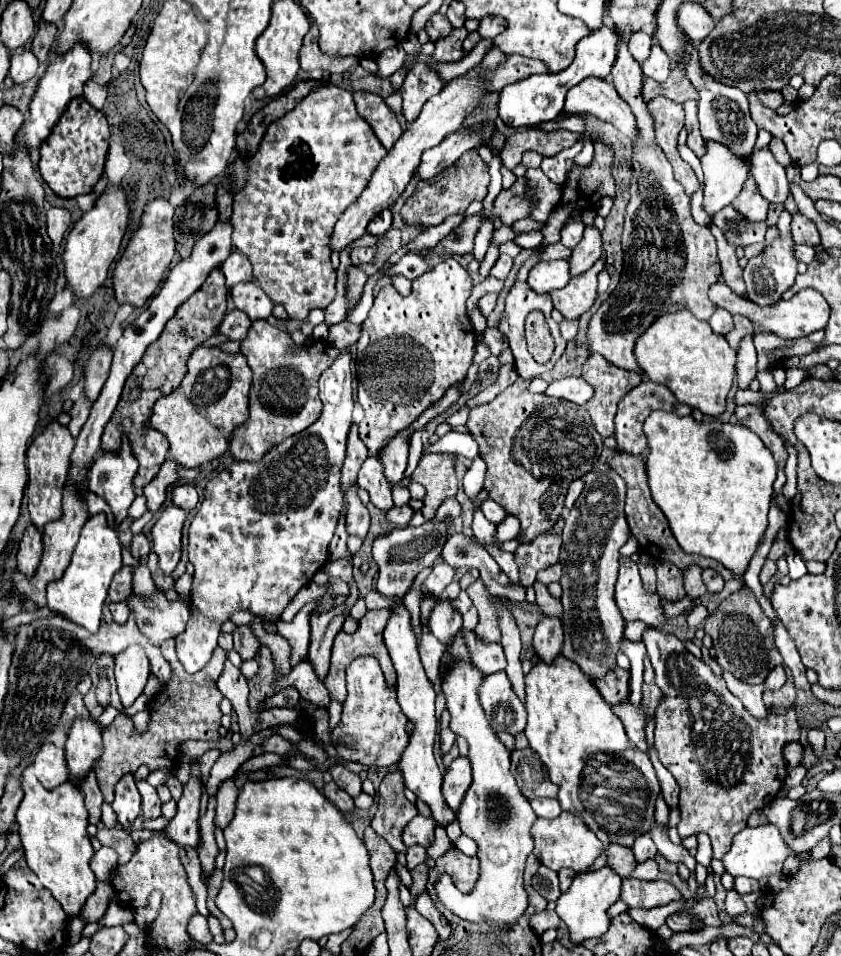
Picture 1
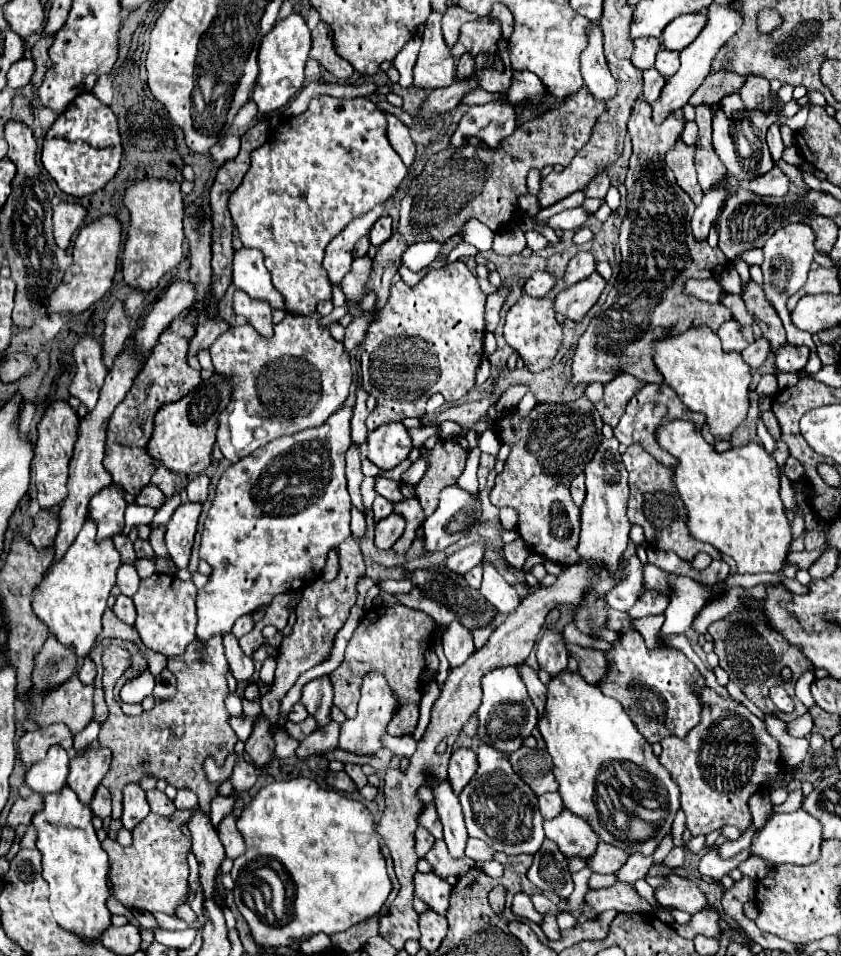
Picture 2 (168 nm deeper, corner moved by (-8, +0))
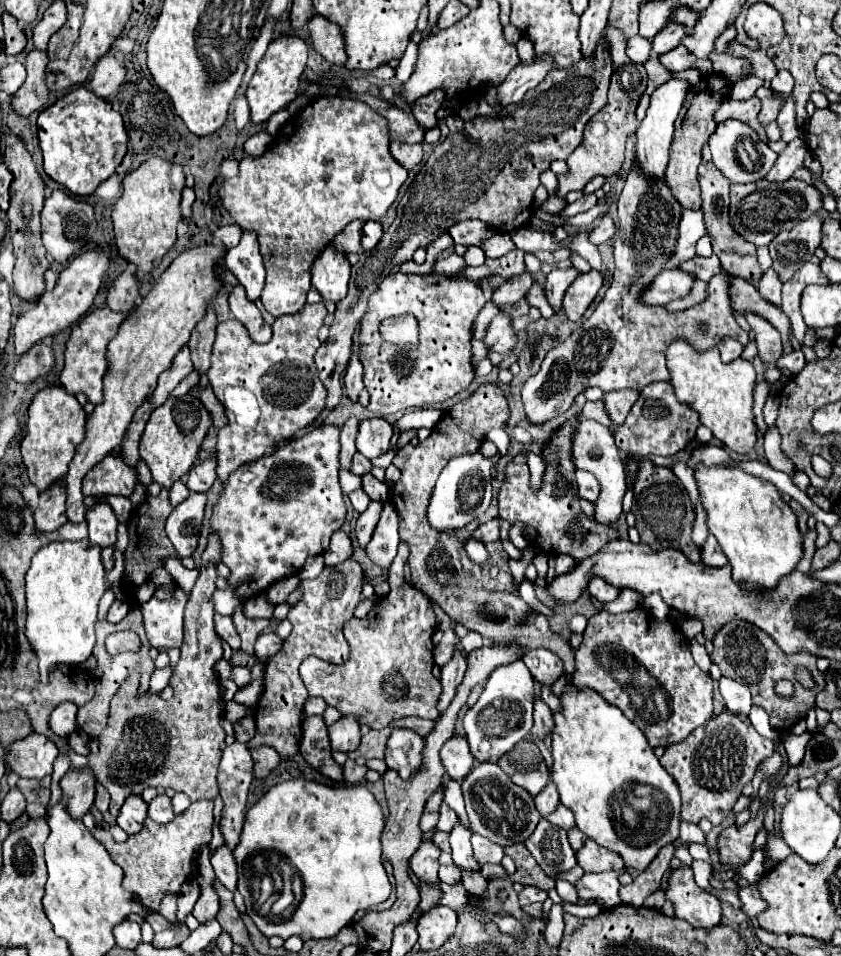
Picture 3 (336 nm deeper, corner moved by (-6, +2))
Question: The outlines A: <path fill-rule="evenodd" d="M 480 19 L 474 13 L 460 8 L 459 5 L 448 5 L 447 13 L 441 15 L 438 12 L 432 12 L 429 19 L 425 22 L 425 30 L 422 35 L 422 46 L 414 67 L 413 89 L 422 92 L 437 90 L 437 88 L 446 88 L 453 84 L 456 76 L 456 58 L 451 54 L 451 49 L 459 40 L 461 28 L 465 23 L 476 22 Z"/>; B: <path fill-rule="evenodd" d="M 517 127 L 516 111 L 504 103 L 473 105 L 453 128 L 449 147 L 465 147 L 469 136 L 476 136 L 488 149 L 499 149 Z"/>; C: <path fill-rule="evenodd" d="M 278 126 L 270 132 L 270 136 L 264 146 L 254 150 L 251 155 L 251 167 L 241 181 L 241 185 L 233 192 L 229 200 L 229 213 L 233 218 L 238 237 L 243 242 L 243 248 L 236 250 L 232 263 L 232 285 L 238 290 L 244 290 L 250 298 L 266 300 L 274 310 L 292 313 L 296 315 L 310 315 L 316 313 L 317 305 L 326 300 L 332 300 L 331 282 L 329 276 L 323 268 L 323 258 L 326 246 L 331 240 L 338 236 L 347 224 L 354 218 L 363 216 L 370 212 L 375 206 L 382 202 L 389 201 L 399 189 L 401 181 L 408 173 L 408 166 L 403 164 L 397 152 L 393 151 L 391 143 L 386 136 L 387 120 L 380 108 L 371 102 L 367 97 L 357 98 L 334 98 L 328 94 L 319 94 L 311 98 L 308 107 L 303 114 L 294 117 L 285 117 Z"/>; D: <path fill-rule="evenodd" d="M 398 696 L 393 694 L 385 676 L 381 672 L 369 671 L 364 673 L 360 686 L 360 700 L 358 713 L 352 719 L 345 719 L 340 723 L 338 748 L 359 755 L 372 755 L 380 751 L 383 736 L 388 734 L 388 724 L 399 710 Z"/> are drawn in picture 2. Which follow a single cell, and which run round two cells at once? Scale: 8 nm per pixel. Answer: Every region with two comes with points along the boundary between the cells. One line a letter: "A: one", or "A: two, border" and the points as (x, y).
A: two, border (442, 15), (442, 36), (450, 49)
B: one
C: two, border (244, 247), (253, 247), (261, 252), (271, 281), (281, 293), (290, 312)
D: one

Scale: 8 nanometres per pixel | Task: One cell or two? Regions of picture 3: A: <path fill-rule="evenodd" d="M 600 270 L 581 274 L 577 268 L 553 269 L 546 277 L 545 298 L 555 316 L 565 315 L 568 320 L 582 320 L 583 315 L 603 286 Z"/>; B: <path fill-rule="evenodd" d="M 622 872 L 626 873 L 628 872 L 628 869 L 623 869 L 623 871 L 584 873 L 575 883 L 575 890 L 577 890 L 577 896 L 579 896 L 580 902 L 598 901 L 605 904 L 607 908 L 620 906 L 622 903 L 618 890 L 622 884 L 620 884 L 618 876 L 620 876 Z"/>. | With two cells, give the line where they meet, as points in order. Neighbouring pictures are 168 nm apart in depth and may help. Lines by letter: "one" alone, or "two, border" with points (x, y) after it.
A: two, border (580, 273), (564, 292), (561, 301), (563, 313)
B: one

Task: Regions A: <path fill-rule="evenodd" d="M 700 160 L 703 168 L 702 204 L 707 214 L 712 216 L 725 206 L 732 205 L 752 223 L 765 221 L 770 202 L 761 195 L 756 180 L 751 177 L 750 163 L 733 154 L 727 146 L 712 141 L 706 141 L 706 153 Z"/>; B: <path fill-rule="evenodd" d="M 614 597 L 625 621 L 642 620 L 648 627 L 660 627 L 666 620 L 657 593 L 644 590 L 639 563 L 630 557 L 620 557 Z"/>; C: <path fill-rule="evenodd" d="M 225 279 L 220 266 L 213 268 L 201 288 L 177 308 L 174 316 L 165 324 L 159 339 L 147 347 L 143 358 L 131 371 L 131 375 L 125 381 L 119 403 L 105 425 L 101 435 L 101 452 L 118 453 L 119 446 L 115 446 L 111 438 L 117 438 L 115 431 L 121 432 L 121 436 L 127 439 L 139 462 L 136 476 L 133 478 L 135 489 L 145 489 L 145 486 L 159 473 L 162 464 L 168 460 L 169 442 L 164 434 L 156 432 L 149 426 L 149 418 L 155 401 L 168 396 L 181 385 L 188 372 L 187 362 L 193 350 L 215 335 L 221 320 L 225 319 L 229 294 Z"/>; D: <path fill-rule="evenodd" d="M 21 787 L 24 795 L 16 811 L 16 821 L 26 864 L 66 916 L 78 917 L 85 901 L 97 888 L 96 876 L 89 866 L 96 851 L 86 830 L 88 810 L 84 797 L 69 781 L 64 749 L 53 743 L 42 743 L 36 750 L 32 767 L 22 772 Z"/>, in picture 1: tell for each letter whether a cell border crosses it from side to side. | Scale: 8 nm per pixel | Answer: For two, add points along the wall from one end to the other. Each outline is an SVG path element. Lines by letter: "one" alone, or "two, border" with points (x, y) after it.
A: two, border (749, 174), (741, 189), (732, 204)
B: one
C: one
D: two, border (33, 767), (34, 776), (47, 789), (50, 790), (68, 781)

